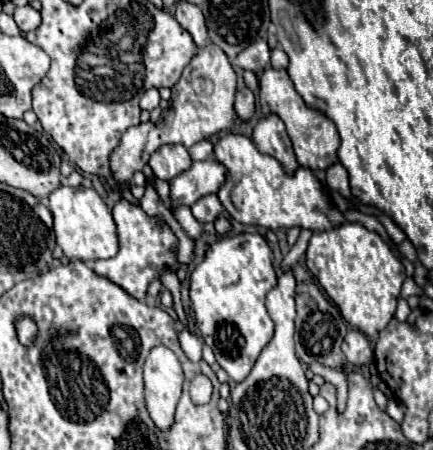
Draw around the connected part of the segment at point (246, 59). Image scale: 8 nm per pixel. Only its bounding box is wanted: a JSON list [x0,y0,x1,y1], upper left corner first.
[235,40,269,74]

